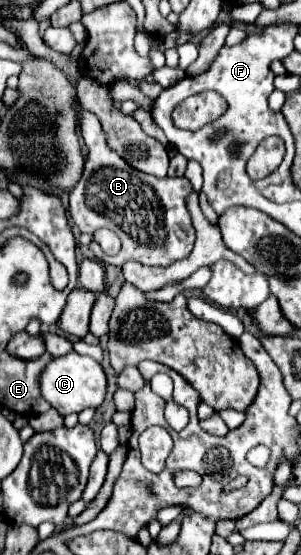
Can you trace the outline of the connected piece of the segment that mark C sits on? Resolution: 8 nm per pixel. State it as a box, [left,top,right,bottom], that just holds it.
[41,352,107,416]

